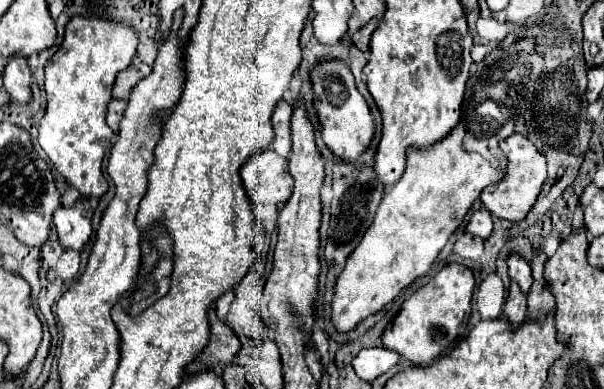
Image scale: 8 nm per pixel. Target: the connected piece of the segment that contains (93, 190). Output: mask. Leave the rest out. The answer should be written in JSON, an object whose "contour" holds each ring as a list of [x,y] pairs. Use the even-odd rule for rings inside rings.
{"contour":[[[75,16],[65,28],[65,38],[59,50],[45,64],[45,116],[39,122],[39,144],[53,162],[55,170],[65,182],[81,192],[85,198],[97,198],[107,192],[107,180],[103,176],[103,156],[111,146],[113,130],[105,122],[107,106],[113,100],[111,88],[121,70],[125,70],[137,52],[137,34],[123,22],[111,22],[103,18],[81,18]]]}

